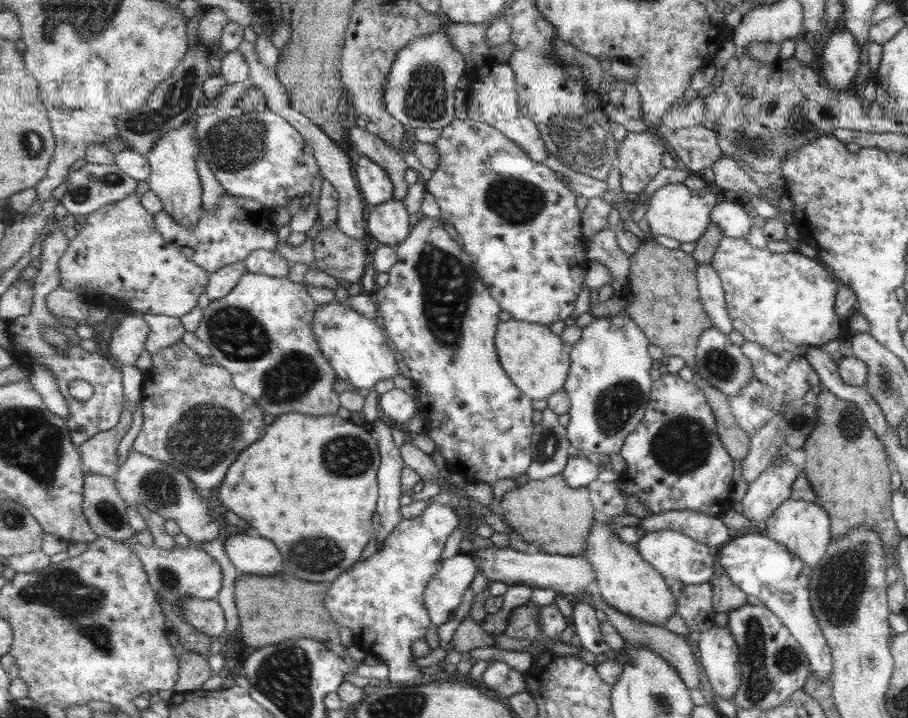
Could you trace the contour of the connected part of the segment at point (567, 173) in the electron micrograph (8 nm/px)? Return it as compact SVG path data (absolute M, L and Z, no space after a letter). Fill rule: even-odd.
M553 155L547 157L547 160L544 163L549 168L561 172L561 174L564 175L564 178L567 179L570 187L587 199L601 197L607 192L607 182L605 180L599 180L588 174L580 173L578 170L563 164L563 162Z

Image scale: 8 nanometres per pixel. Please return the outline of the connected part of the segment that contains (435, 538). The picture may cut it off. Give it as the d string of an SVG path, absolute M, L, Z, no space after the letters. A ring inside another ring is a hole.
M433 501L421 516L402 521L389 535L382 547L370 557L360 559L353 566L342 572L331 583L330 595L326 598L326 607L339 626L346 626L352 631L355 644L359 646L369 658L382 657L390 668L389 679L398 686L403 684L417 684L429 678L421 672L421 667L413 662L414 642L423 639L433 622L430 611L426 607L427 585L438 574L442 567L443 550L449 536L459 527L460 511L452 504L443 505Z

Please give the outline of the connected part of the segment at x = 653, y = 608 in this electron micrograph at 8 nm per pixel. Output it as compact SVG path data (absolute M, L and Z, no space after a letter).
M595 512L595 525L588 540L589 551L585 554L585 558L595 569L597 586L603 600L613 608L643 622L657 626L667 624L678 610L678 602L671 588L667 586L662 573L643 558L637 543L629 544L617 536L617 526L609 525L611 520L607 514Z

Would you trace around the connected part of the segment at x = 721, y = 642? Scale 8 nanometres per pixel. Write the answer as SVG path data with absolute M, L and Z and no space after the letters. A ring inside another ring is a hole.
M709 627L698 633L699 660L715 696L733 702L740 685L737 645L727 627Z

